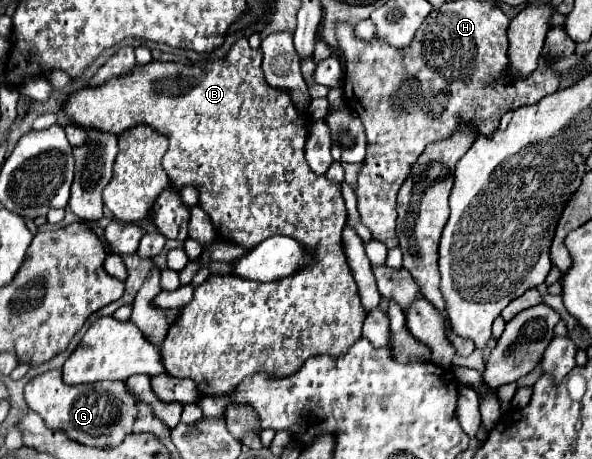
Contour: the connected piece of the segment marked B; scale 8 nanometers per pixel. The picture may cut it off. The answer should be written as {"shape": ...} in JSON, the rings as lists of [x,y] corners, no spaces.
{"shape":[[[239,39],[229,55],[221,61],[207,61],[207,63],[193,63],[193,65],[181,65],[181,63],[159,63],[159,61],[151,61],[147,65],[137,65],[133,67],[129,73],[121,75],[121,77],[113,77],[109,81],[105,81],[99,87],[85,87],[79,89],[75,93],[67,95],[67,101],[63,103],[63,111],[67,113],[71,123],[77,123],[79,127],[85,129],[97,129],[97,131],[105,131],[105,133],[113,133],[113,135],[121,135],[123,131],[137,127],[137,125],[149,125],[151,129],[155,129],[157,133],[165,135],[169,139],[169,151],[165,153],[165,163],[163,169],[167,171],[171,183],[181,189],[185,185],[195,185],[199,187],[199,207],[211,217],[215,229],[219,231],[217,235],[221,239],[233,241],[245,249],[253,249],[255,245],[259,245],[261,241],[265,241],[267,237],[273,235],[289,235],[301,243],[305,243],[309,249],[313,249],[315,255],[315,263],[297,271],[295,275],[287,277],[287,279],[279,279],[279,281],[271,281],[271,283],[257,283],[257,281],[247,281],[237,275],[210,275],[205,283],[201,283],[199,287],[195,287],[195,295],[191,299],[189,305],[185,305],[181,309],[181,317],[177,319],[177,323],[169,329],[163,345],[161,345],[161,355],[163,355],[163,365],[167,369],[169,375],[173,377],[189,377],[197,383],[197,389],[201,395],[225,395],[231,389],[235,389],[237,383],[243,381],[243,377],[265,371],[265,373],[273,373],[273,375],[291,375],[295,373],[309,357],[315,355],[333,355],[339,357],[343,353],[347,353],[347,349],[361,337],[361,327],[365,321],[367,311],[361,305],[359,299],[359,291],[357,285],[351,277],[351,269],[345,263],[347,259],[343,257],[343,247],[341,247],[341,233],[347,221],[347,211],[345,211],[345,201],[341,197],[341,187],[337,183],[327,181],[327,177],[319,177],[315,175],[307,161],[305,161],[305,141],[307,141],[307,133],[309,133],[309,115],[307,111],[299,111],[295,109],[289,93],[273,89],[271,85],[267,85],[265,77],[263,77],[263,69],[261,69],[261,59],[263,53],[259,49],[251,49],[247,39]]]}

